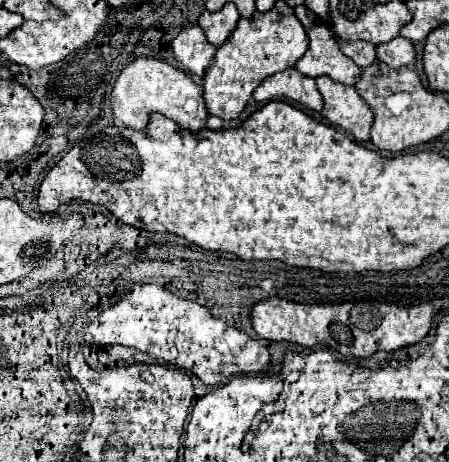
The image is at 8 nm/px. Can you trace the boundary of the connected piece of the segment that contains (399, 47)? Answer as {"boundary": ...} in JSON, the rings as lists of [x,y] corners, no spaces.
{"boundary":[[[395,37],[389,43],[379,43],[377,45],[377,59],[387,63],[389,67],[411,65],[415,59],[413,43],[405,37]]]}

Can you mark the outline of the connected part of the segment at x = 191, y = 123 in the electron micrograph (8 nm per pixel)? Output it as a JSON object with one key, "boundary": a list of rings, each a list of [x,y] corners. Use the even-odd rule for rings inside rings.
{"boundary":[[[135,57],[117,77],[115,87],[113,87],[113,97],[111,97],[111,109],[113,109],[113,119],[117,123],[123,123],[127,127],[145,127],[149,113],[157,111],[177,125],[189,129],[189,131],[199,131],[205,127],[207,121],[207,107],[203,99],[203,87],[193,83],[191,77],[187,77],[183,71],[167,65],[165,61],[159,61],[155,57]]]}

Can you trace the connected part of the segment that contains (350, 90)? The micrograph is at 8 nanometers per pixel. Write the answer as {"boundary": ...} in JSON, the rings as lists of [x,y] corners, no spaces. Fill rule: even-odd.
{"boundary":[[[325,75],[317,77],[317,87],[325,103],[321,115],[331,125],[349,131],[355,139],[367,141],[373,123],[373,113],[369,105],[363,103],[363,99],[359,99],[355,87],[333,81]]]}

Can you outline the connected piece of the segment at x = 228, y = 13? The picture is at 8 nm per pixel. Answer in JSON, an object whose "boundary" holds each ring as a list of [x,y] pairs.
{"boundary":[[[225,3],[219,11],[203,11],[199,17],[199,27],[205,31],[207,41],[219,47],[235,29],[239,19],[235,3]]]}

